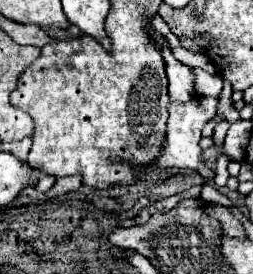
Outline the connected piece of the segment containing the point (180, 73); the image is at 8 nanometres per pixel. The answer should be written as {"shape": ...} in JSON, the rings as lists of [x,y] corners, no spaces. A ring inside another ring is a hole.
{"shape":[[[158,42],[158,48],[164,54],[166,60],[166,72],[168,72],[168,92],[170,92],[170,100],[178,100],[178,102],[186,102],[190,100],[190,96],[194,96],[194,76],[192,70],[188,66],[184,66],[182,62],[178,62],[172,52],[168,48],[164,48]]]}

